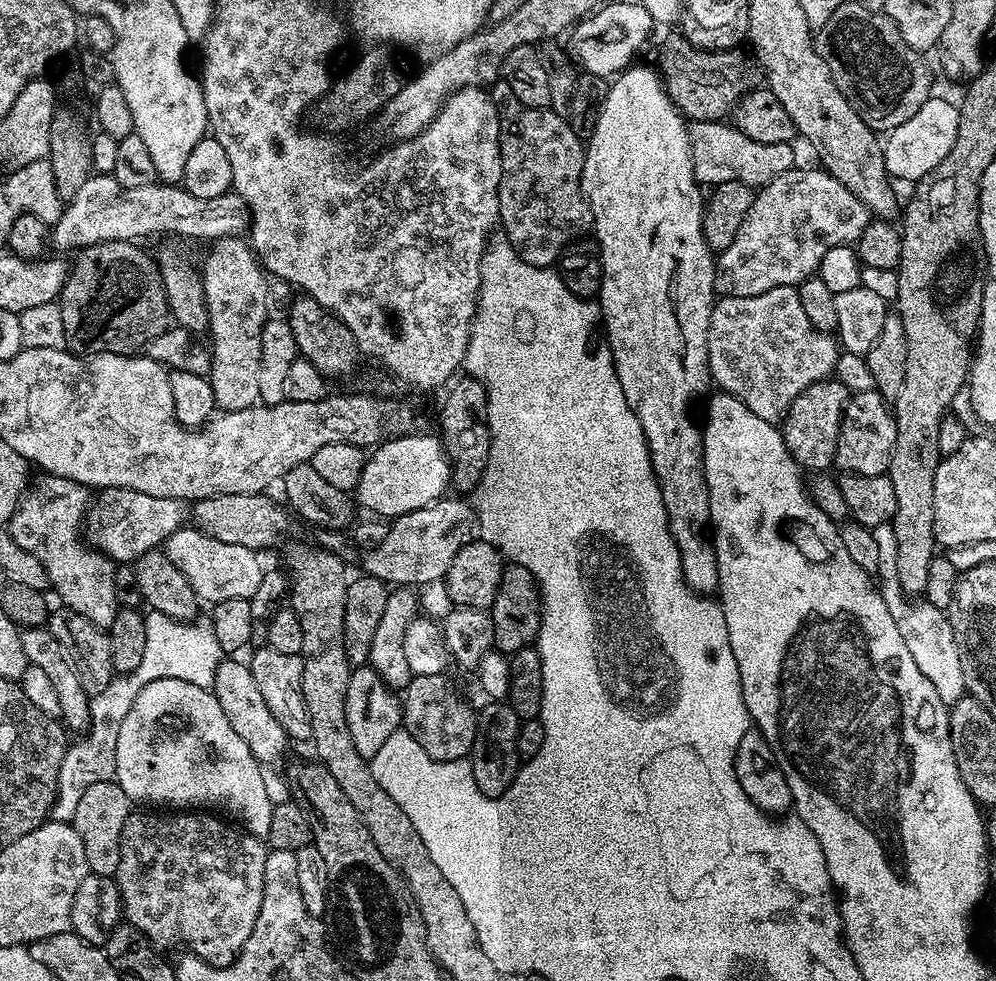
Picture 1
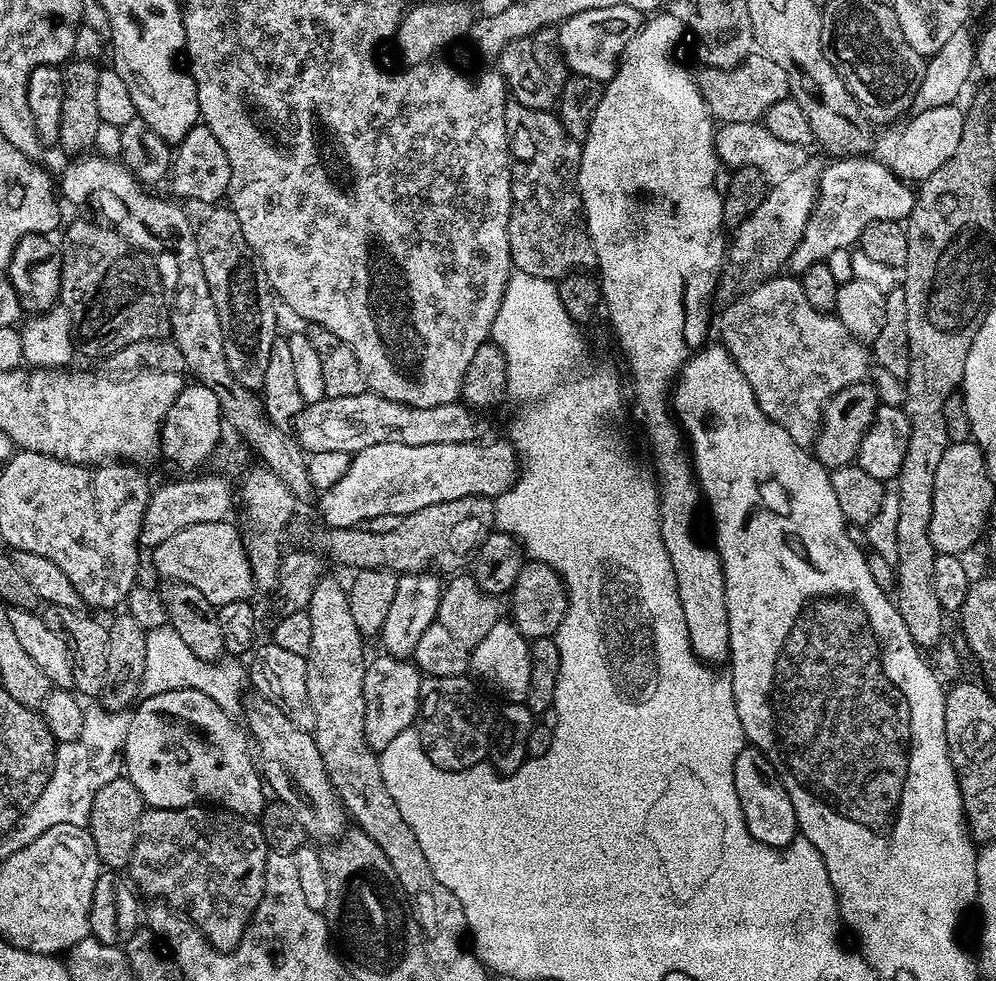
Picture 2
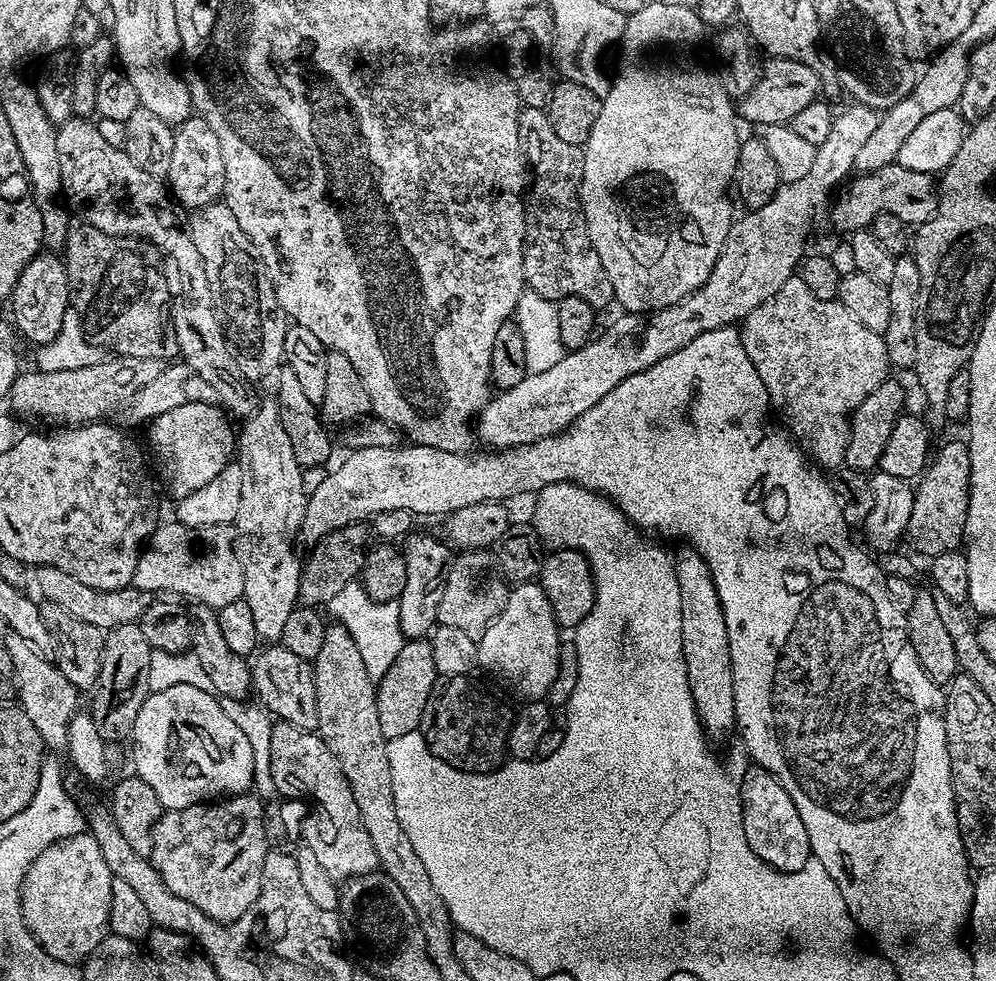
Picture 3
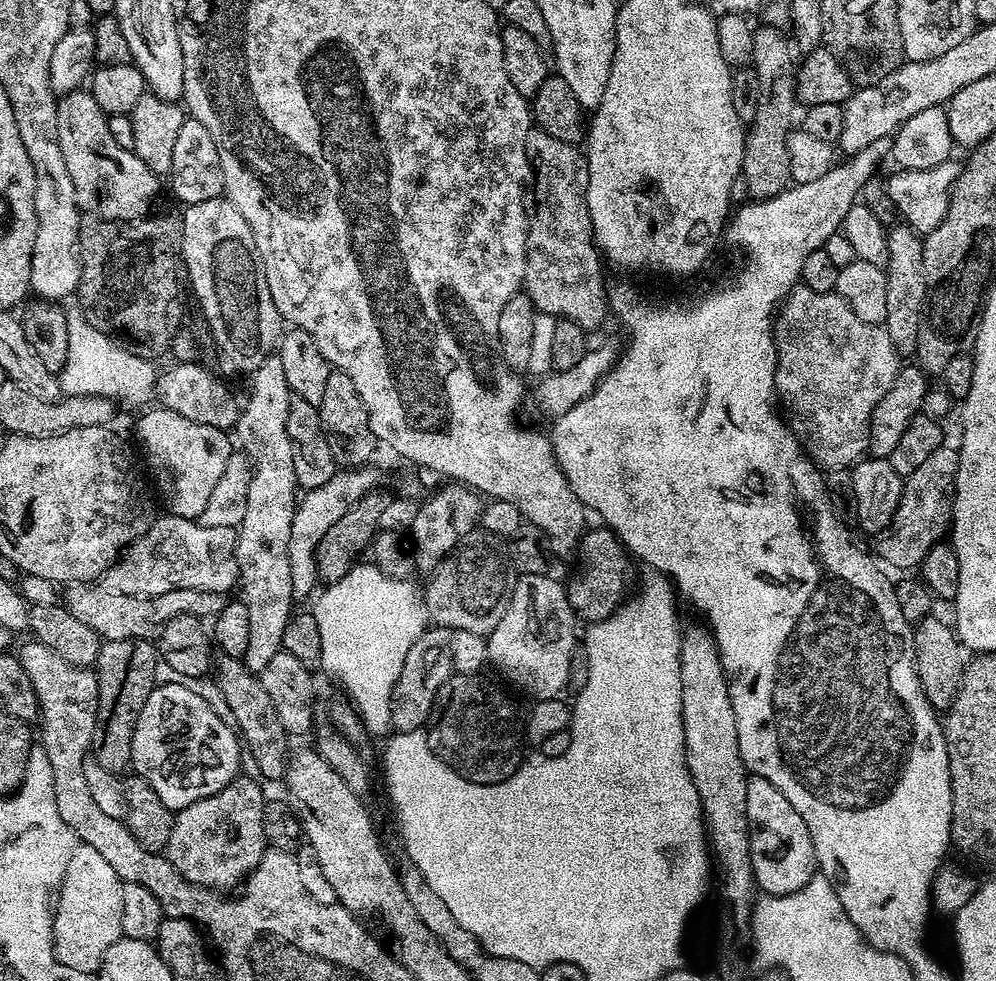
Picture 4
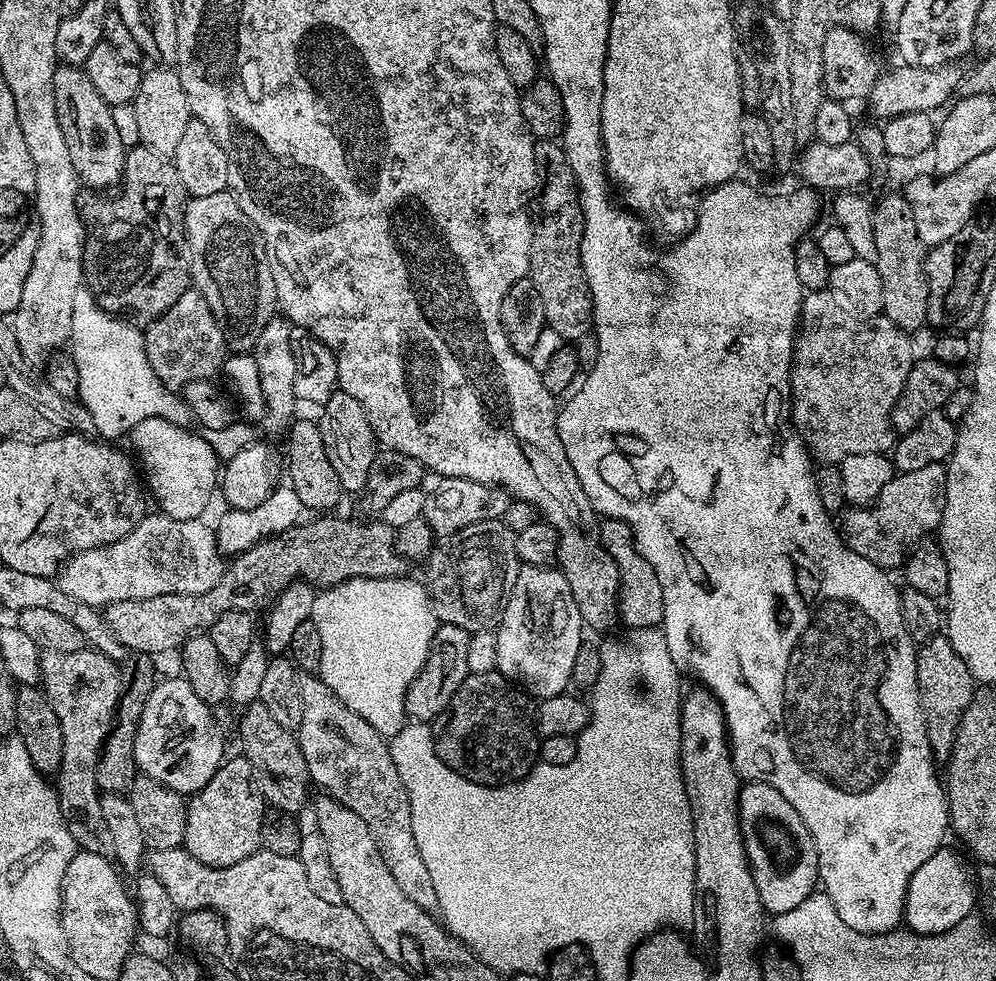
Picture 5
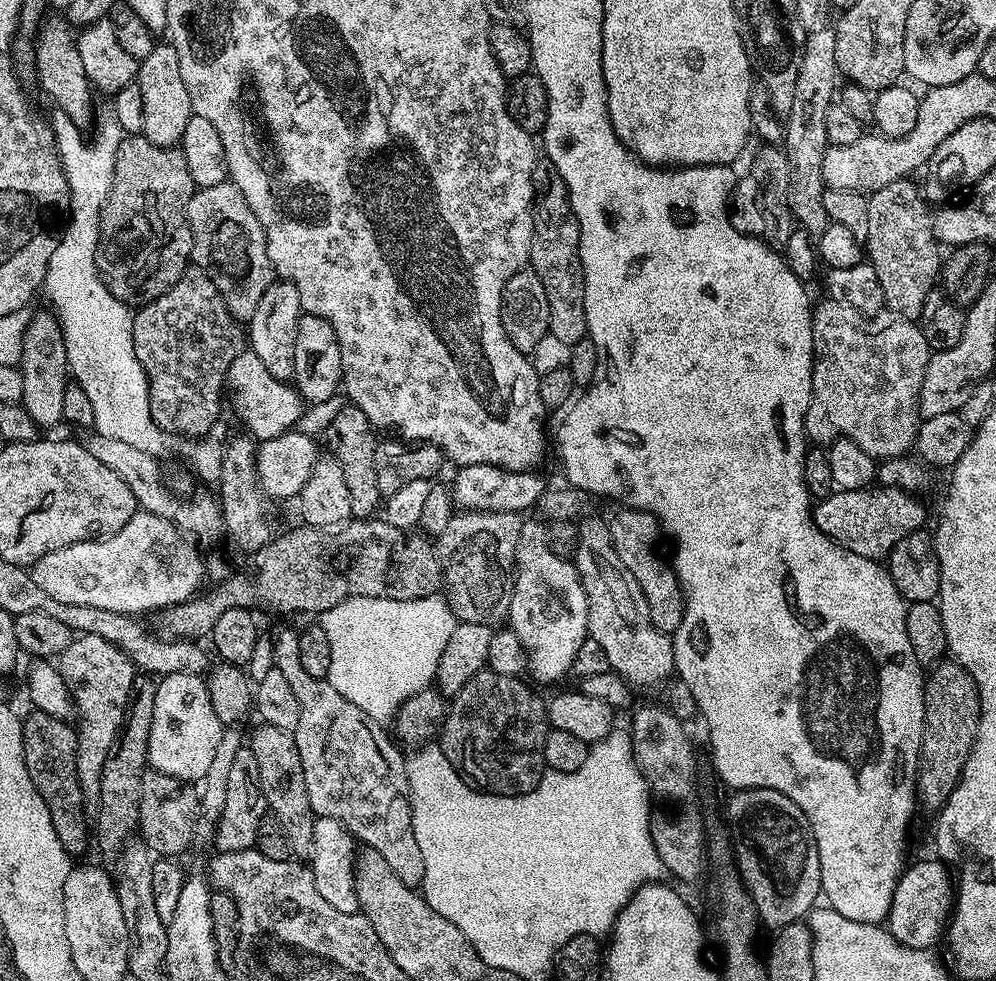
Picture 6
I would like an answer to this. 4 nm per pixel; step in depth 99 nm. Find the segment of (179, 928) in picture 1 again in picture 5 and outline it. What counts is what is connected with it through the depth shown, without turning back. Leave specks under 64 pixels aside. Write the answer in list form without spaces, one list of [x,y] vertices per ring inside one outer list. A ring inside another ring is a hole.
[[[243,754],[235,755],[229,755],[214,774],[214,778],[210,778],[210,782],[206,782],[200,792],[191,793],[187,801],[188,817],[182,847],[194,858],[198,858],[198,862],[206,862],[206,866],[215,868],[234,866],[234,862],[242,862],[242,858],[250,858],[250,854],[261,851],[260,831],[266,811],[264,791],[260,789],[261,777]]]

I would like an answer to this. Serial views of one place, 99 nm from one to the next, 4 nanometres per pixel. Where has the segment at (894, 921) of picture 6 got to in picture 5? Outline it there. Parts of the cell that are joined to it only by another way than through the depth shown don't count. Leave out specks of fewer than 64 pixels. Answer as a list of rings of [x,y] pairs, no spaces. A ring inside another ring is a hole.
[[[942,846],[914,872],[904,899],[904,922],[907,929],[920,936],[946,933],[975,913],[978,882],[973,868],[963,856]]]

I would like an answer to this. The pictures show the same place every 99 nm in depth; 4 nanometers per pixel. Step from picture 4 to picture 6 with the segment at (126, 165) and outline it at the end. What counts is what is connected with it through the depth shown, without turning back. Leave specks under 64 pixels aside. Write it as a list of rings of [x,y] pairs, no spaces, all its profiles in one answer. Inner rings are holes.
[[[49,15],[41,23],[34,37],[34,73],[36,72],[36,80],[40,83],[41,90],[56,103],[55,107],[59,112],[66,114],[66,118],[83,122],[92,116],[94,89],[82,67],[76,37],[73,25],[69,24],[63,15]]]

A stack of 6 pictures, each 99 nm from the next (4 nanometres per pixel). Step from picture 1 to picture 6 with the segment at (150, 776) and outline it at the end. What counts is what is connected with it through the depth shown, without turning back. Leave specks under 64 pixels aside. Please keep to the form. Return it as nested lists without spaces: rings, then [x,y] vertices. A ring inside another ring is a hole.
[[[179,672],[163,677],[157,683],[154,698],[154,722],[150,722],[148,763],[155,771],[179,780],[195,782],[206,774],[225,725],[221,724],[210,704],[208,685],[203,675]]]

